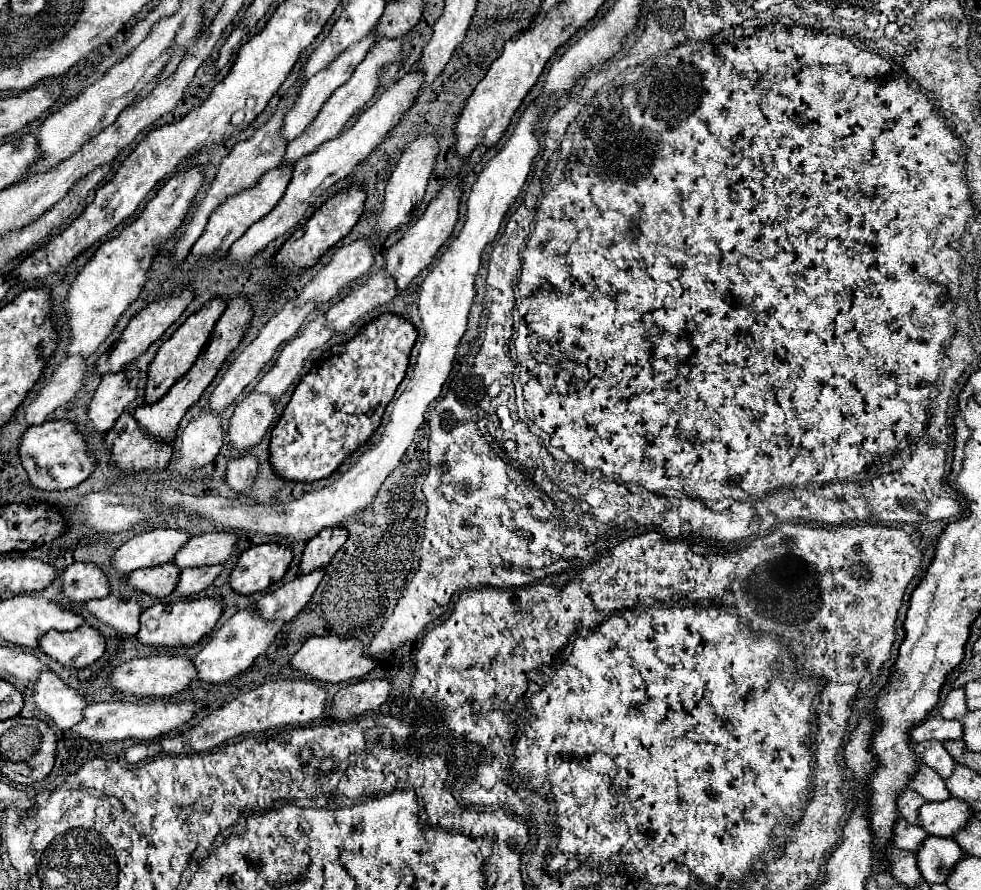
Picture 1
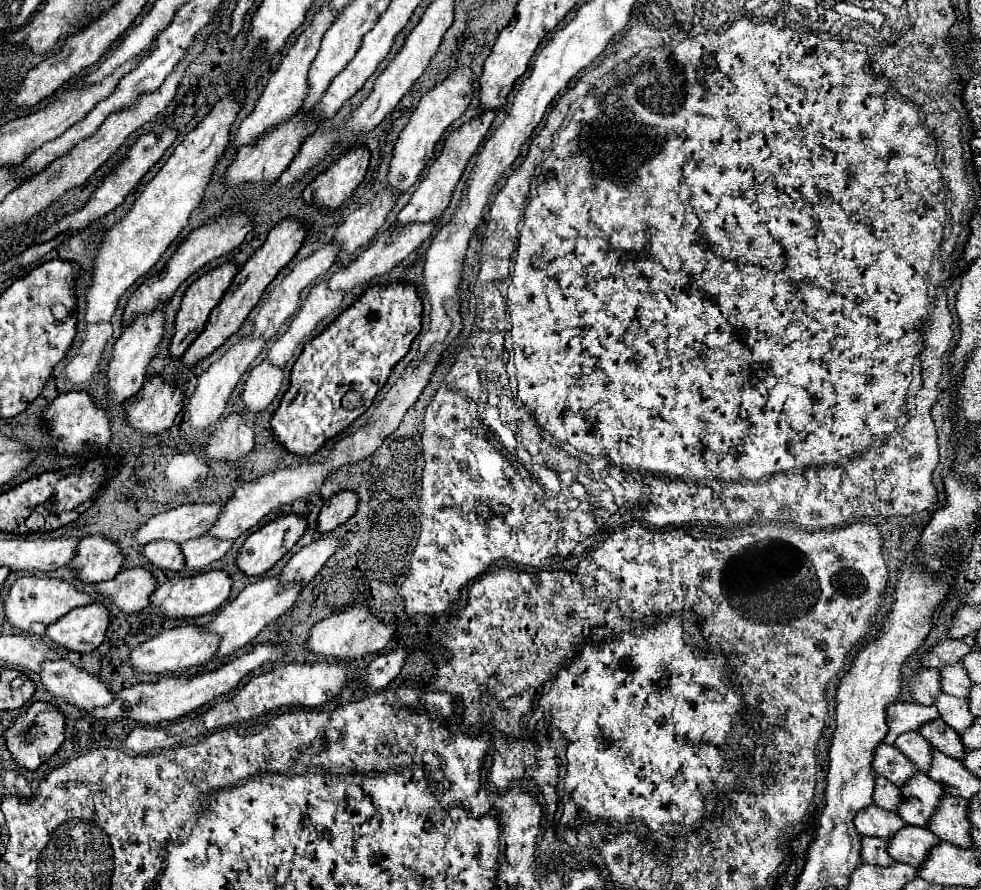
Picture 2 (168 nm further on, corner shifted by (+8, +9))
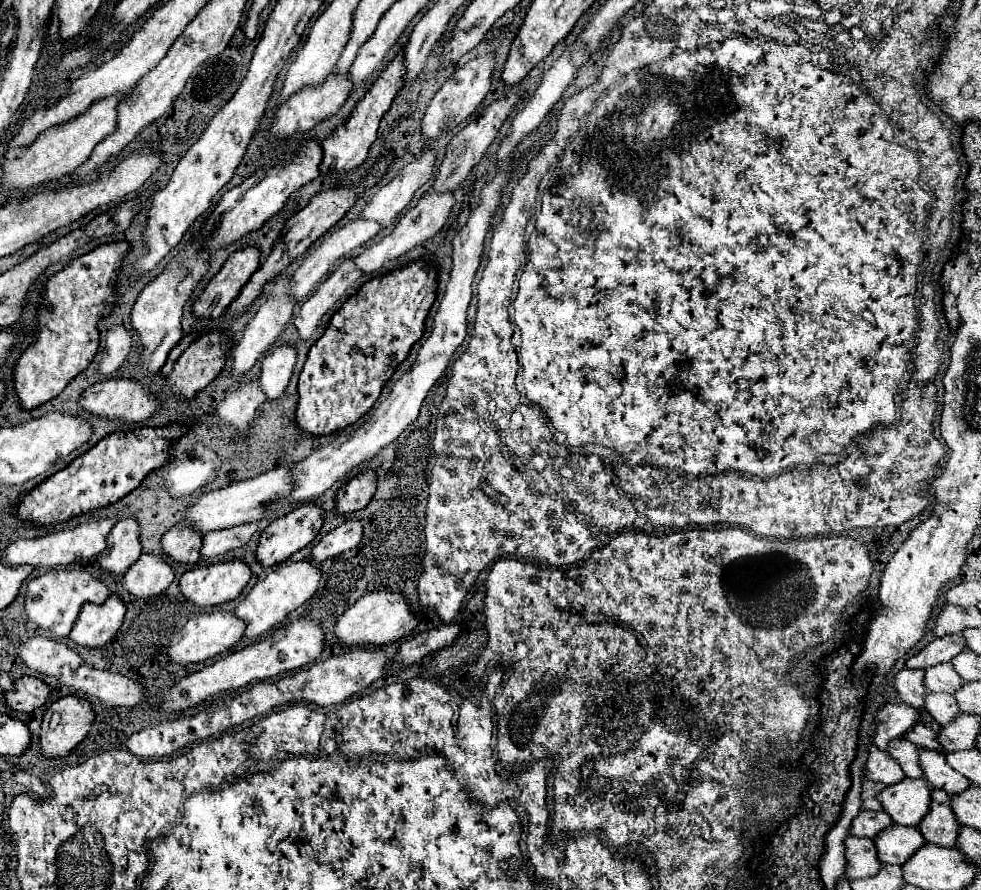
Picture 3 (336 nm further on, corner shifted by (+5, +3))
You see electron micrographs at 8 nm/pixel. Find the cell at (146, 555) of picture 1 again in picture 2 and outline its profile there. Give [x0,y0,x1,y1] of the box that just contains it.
[133,503,221,547]

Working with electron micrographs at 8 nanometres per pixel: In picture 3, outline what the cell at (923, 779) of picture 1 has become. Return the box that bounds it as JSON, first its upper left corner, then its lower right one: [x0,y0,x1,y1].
[864,743,904,785]

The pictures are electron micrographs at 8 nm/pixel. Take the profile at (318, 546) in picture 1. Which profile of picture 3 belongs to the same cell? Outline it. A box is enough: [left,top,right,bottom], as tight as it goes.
[336,469,376,513]

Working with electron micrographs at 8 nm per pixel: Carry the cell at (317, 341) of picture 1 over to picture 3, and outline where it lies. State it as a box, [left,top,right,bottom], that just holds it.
[294,257,362,339]

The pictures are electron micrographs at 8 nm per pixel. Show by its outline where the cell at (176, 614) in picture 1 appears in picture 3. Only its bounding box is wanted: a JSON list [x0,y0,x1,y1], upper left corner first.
[180,559,252,605]

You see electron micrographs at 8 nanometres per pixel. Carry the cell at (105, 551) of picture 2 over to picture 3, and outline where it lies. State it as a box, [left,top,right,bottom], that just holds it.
[98,519,142,575]

